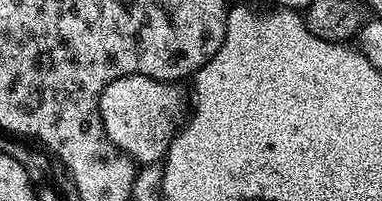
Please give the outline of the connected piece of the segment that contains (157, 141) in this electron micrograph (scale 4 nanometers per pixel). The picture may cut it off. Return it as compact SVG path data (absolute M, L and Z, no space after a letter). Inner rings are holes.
M125 76L104 86L104 94L100 94L98 103L100 118L108 138L119 152L139 165L157 165L165 157L170 143L180 131L180 121L183 119L182 92L178 88L181 87L177 83L153 80L150 76Z

